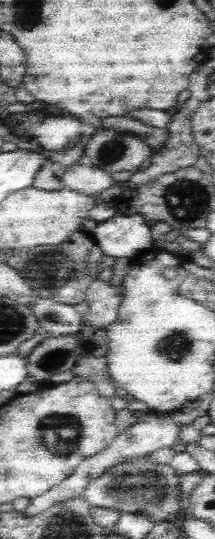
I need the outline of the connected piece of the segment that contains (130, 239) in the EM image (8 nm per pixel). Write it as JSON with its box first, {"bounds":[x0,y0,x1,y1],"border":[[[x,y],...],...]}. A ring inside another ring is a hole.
{"bounds":[90,212,154,261],"border":[[[117,212],[113,218],[97,223],[90,235],[105,256],[134,261],[144,252],[154,250],[150,232],[149,223],[143,215]]]}

